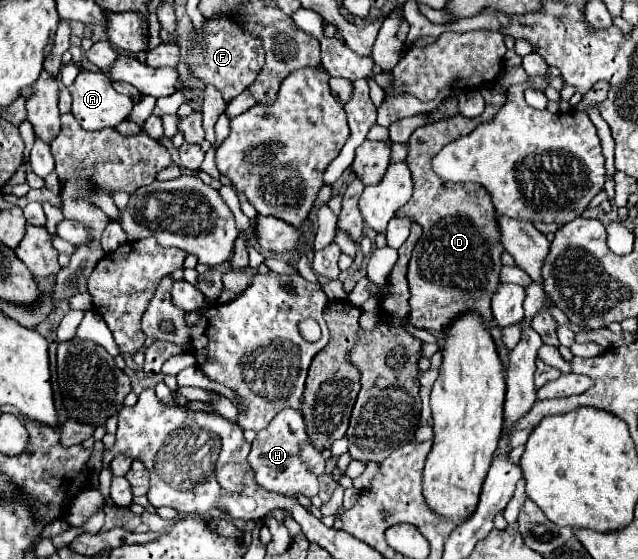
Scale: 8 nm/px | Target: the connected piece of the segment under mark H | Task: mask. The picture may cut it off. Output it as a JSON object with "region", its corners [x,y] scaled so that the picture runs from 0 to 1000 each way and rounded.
{"region":[[[445,732],[442,739],[436,739],[436,746],[429,746],[429,753],[401,778],[401,785],[395,789],[389,825],[398,839],[398,853],[408,871],[429,882],[448,882],[458,889],[464,889],[467,882],[476,882],[480,889],[498,882],[495,850],[489,850],[480,839],[480,832],[467,821],[467,792],[483,792],[483,778],[473,739],[461,732]]]}

